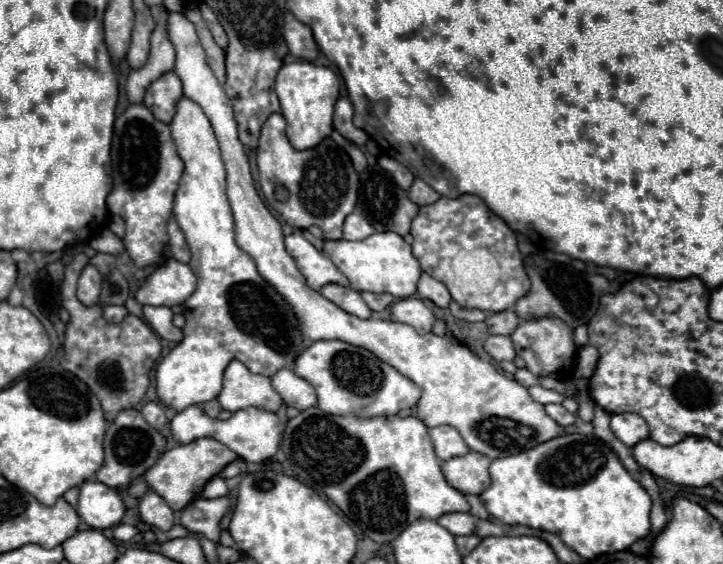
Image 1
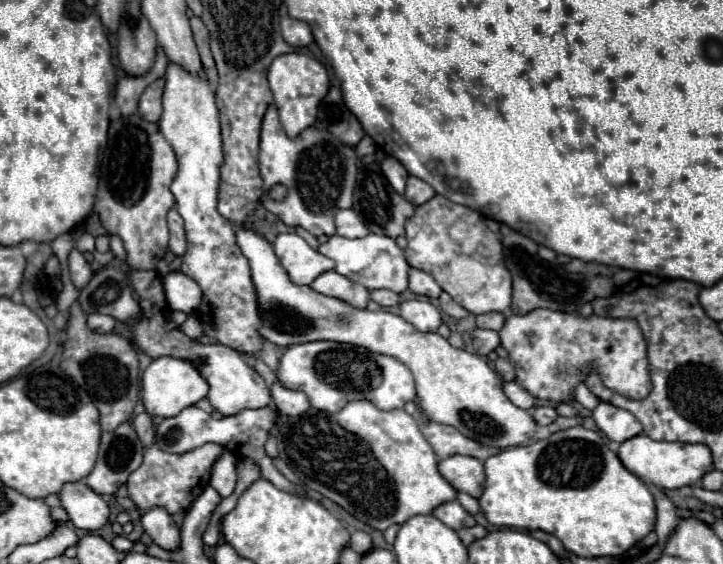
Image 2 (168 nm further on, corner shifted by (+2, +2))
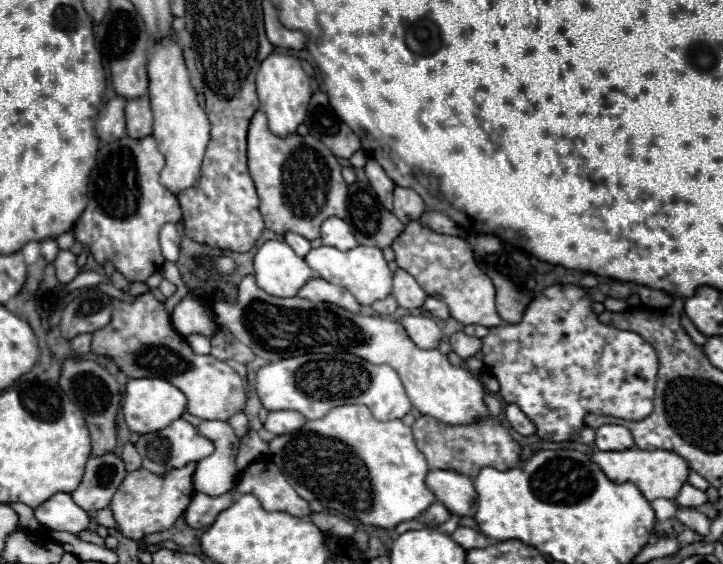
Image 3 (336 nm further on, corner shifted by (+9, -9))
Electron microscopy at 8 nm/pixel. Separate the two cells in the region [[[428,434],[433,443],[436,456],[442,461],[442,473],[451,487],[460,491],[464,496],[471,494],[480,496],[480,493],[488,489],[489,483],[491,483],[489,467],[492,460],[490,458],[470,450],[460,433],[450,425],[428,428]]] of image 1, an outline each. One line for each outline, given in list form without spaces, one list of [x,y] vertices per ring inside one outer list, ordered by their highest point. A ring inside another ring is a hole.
[[[450,425],[428,428],[428,434],[433,443],[436,456],[442,462],[470,452],[470,448],[466,445],[460,433]]]
[[[470,450],[466,455],[452,457],[442,462],[446,482],[465,495],[479,495],[491,483],[489,467],[492,460],[486,455]]]

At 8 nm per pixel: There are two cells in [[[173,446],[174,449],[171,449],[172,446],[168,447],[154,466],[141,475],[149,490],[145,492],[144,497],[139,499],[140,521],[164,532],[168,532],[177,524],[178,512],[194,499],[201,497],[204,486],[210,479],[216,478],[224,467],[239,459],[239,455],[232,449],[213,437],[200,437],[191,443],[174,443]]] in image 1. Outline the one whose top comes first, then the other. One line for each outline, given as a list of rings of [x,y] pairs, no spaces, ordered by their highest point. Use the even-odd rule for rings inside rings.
[[[200,437],[187,444],[174,443],[163,452],[154,466],[141,475],[147,483],[148,489],[152,489],[160,495],[164,502],[177,513],[187,507],[188,503],[201,497],[204,486],[210,479],[216,478],[220,471],[224,470],[232,461],[239,459],[239,455],[234,453],[226,445],[213,437]]]
[[[152,489],[147,490],[144,497],[139,499],[138,511],[140,521],[164,532],[177,524],[177,513]]]

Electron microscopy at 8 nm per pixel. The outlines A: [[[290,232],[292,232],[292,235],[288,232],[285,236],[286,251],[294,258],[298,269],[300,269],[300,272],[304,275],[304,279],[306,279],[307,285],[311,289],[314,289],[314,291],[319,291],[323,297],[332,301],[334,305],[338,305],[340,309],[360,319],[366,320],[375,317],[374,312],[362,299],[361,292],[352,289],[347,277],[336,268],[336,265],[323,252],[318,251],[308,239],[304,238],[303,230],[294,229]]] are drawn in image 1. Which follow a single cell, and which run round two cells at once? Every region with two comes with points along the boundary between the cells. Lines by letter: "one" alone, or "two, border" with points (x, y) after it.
A: two, border (349, 286), (329, 283), (319, 292)

